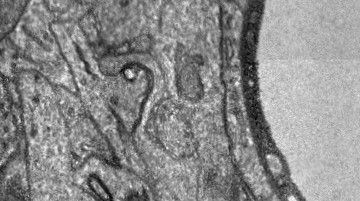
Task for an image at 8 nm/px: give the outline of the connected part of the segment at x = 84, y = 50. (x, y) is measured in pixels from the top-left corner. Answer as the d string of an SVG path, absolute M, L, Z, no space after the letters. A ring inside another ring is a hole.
M57 19L51 23L50 29L70 66L78 88L78 95L86 112L108 140L114 153L115 162L139 177L149 179L147 167L137 152L132 139L134 127L147 97L149 83L147 71L142 69L138 73L131 73L131 71L124 70L115 75L106 75L100 69L99 57L94 51L94 46L89 42L78 21Z

